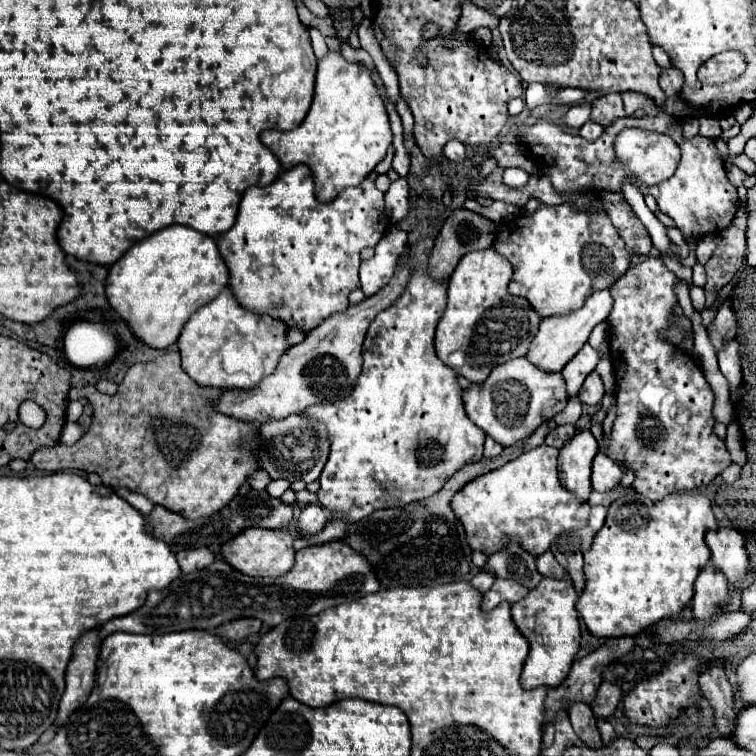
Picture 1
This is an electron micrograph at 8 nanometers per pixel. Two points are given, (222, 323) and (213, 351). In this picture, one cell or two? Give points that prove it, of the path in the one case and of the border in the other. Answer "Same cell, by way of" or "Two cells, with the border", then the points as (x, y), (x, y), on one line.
Same cell, by way of (218, 337)

